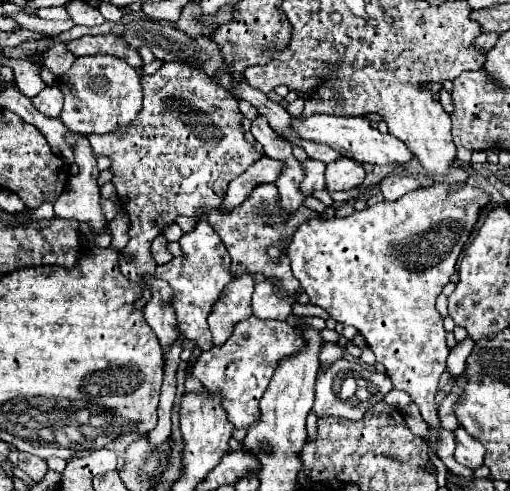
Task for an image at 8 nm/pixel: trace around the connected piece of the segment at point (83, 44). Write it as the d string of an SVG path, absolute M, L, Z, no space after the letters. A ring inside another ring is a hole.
M98 34L98 36L82 36L78 40L66 42L68 52L74 56L90 56L90 54L112 54L124 58L130 66L140 68L142 58L136 50L132 50L120 36L116 34Z

